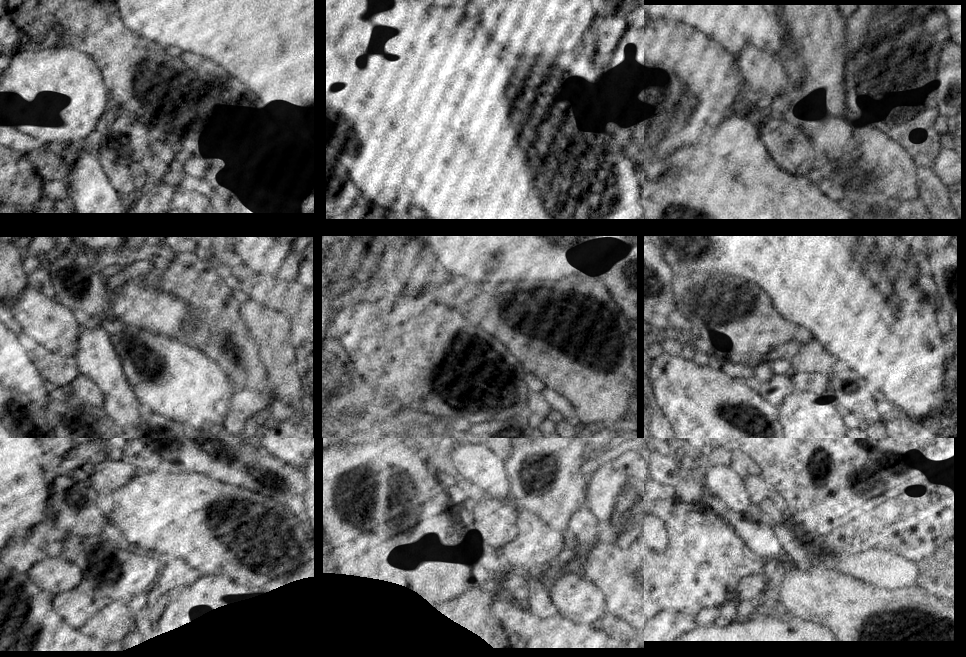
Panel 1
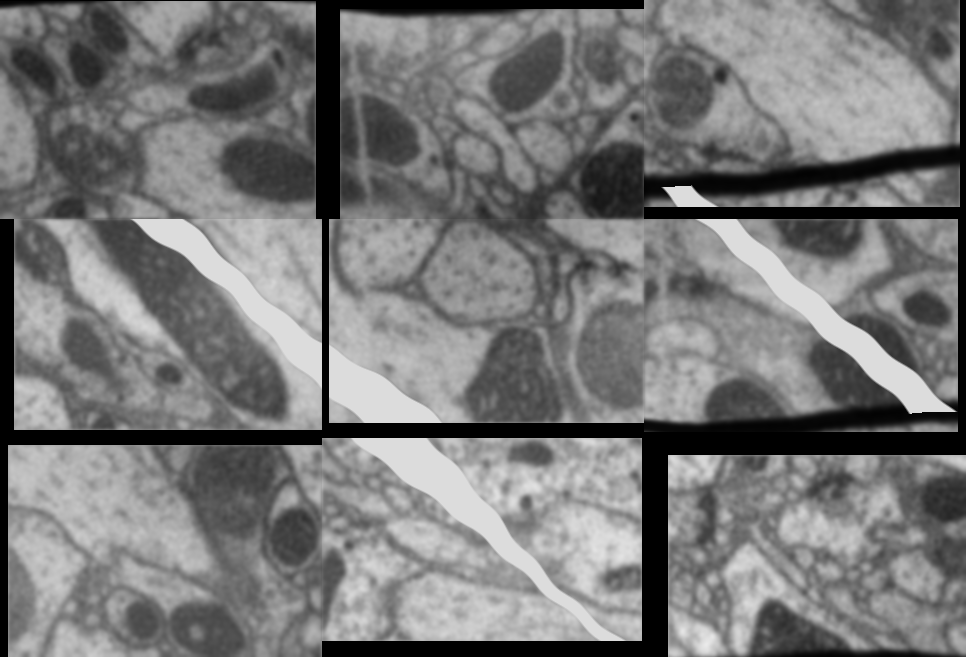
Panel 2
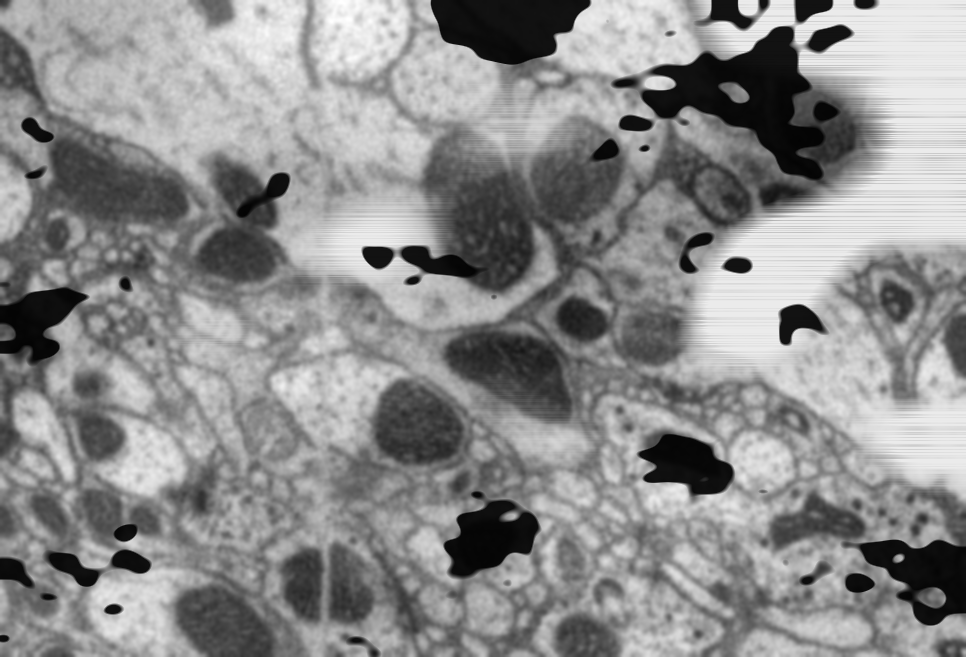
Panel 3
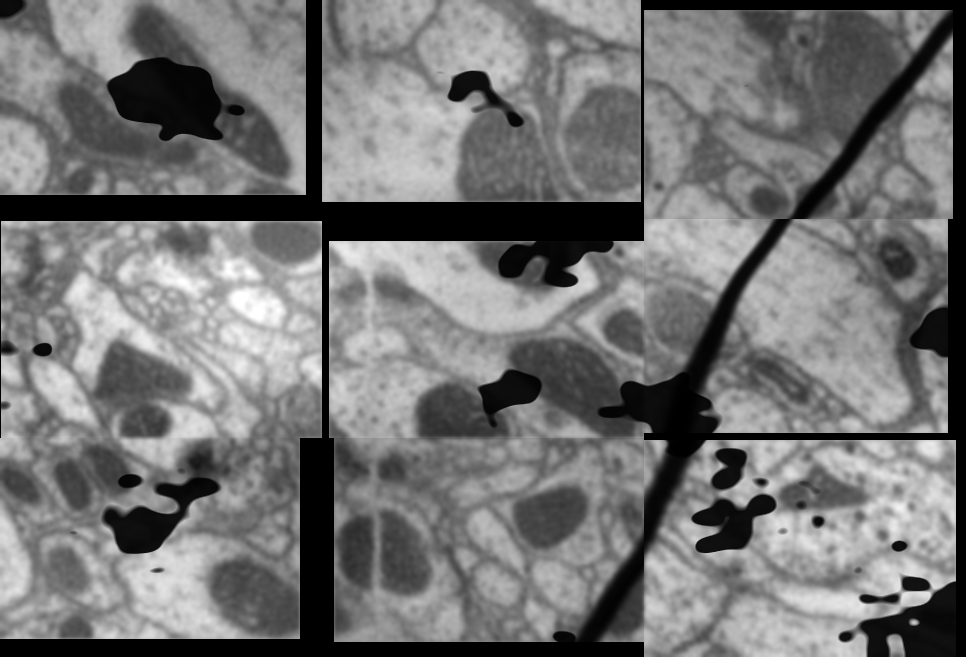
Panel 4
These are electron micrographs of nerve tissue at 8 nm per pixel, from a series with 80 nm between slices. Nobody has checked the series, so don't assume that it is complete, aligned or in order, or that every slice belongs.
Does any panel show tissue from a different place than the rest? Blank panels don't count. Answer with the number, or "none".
none

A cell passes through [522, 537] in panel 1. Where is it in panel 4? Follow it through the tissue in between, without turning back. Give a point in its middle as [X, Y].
[562, 587]

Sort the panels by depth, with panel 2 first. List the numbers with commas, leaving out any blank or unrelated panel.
2, 4, 3, 1

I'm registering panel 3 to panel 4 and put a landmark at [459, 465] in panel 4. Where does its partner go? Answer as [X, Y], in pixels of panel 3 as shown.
[405, 494]

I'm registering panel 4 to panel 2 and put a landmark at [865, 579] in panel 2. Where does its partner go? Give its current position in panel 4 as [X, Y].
[214, 312]

